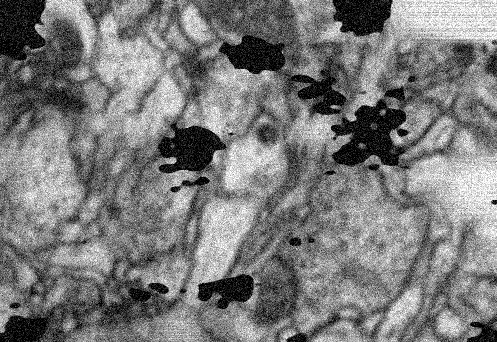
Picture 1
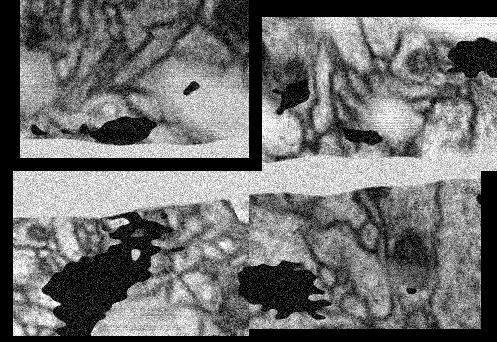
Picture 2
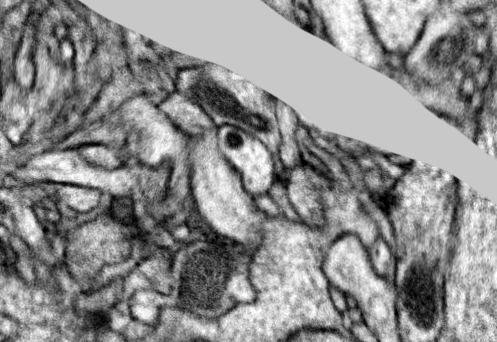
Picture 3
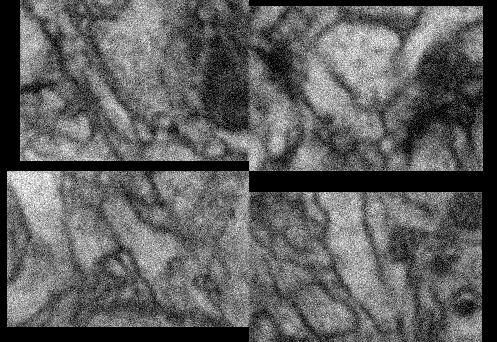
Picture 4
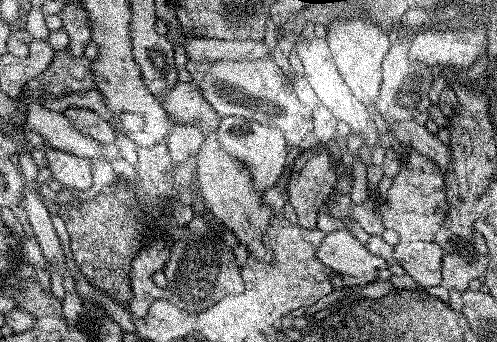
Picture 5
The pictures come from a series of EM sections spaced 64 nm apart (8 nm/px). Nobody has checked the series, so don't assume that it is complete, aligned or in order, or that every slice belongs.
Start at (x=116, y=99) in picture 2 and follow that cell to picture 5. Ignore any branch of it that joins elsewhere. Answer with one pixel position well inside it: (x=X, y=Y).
(x=53, y=126)

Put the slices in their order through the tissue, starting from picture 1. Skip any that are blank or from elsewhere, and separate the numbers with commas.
1, 4, 5, 3, 2

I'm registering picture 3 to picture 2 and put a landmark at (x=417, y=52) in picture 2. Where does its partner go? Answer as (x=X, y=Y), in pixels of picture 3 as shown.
(x=443, y=40)

